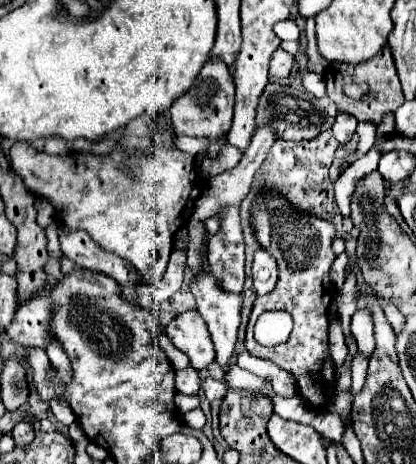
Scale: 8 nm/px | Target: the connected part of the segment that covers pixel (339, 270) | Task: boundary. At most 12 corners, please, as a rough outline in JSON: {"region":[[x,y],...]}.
{"region":[[345,253],[335,257],[331,281],[337,291],[343,287],[347,261]]}

